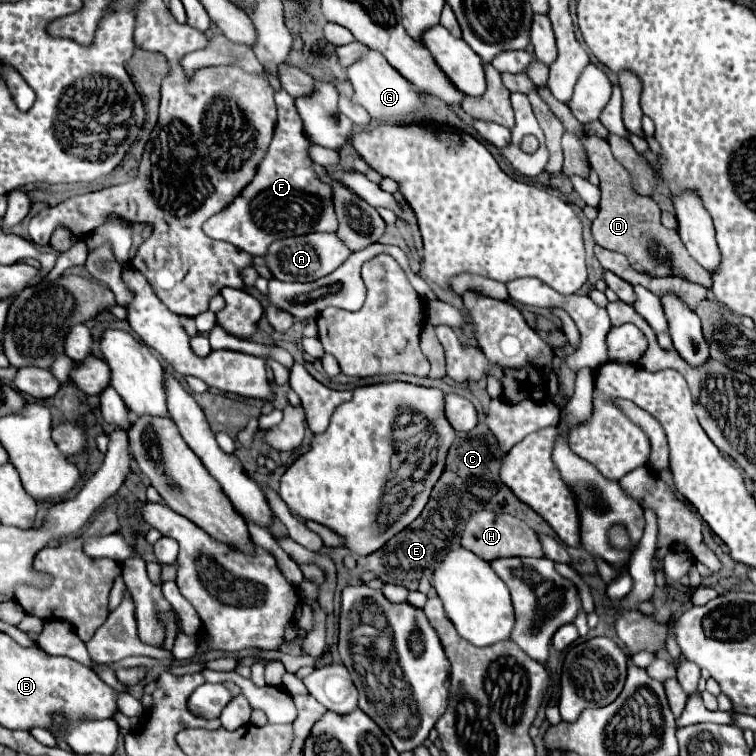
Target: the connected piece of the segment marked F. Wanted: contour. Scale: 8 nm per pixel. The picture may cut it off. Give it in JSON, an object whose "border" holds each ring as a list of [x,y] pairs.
{"border":[[[276,91],[278,121],[270,149],[258,165],[256,177],[246,189],[220,213],[204,223],[204,231],[212,239],[228,241],[242,247],[250,255],[266,255],[268,247],[284,237],[306,235],[312,231],[337,231],[338,222],[332,203],[332,187],[324,183],[310,159],[312,141],[304,133],[302,119],[294,107],[294,97],[286,91]]]}

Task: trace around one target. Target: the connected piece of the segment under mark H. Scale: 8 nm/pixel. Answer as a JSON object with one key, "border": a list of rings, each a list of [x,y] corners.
{"border":[[[478,511],[466,523],[462,533],[462,547],[476,553],[484,561],[494,561],[500,557],[544,557],[536,531],[532,531],[524,521],[512,515],[494,515],[490,511]]]}

